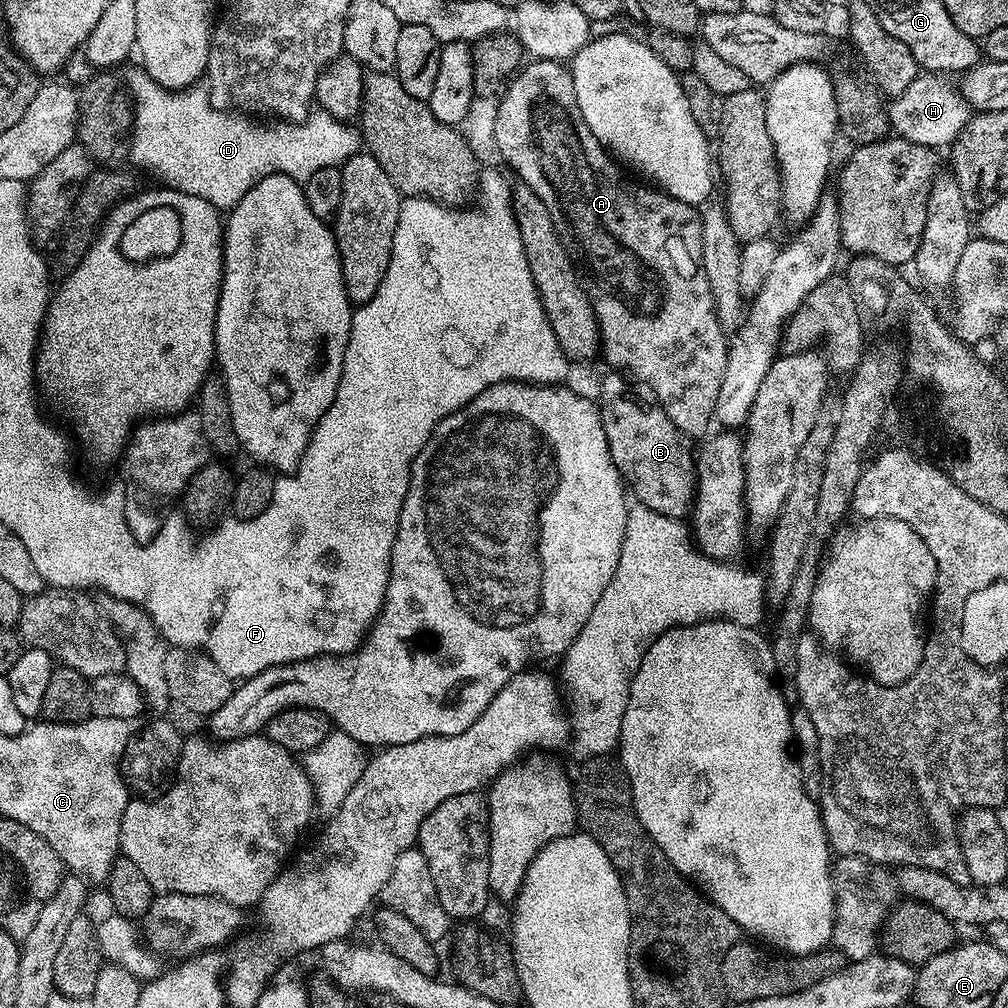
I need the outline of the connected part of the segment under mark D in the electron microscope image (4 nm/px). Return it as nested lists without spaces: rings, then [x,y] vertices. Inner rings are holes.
[[[135,66],[126,75],[126,87],[128,95],[132,98],[132,130],[130,133],[130,160],[136,163],[138,167],[145,168],[148,172],[153,172],[157,176],[161,185],[175,188],[178,192],[186,194],[194,194],[198,198],[206,198],[206,202],[210,202],[214,207],[221,210],[231,210],[244,195],[247,194],[253,186],[262,178],[266,178],[270,174],[286,174],[290,178],[301,182],[310,178],[310,174],[314,174],[314,170],[322,170],[326,166],[339,166],[348,160],[351,156],[355,156],[362,148],[362,137],[355,127],[349,126],[343,120],[335,120],[332,115],[323,110],[309,111],[308,117],[299,122],[276,122],[273,128],[263,128],[260,124],[255,124],[252,120],[243,120],[243,115],[237,114],[232,110],[221,110],[215,108],[212,99],[208,97],[207,87],[193,86],[190,88],[181,88],[173,90],[164,88],[158,82],[154,82],[154,78],[150,78],[150,74],[145,72],[143,67]]]

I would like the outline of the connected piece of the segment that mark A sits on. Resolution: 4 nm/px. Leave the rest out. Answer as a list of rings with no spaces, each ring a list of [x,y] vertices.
[[[533,59],[531,62],[525,63],[508,81],[498,103],[500,105],[496,108],[496,121],[492,124],[492,140],[496,143],[501,158],[520,175],[518,177],[519,183],[534,190],[534,194],[538,194],[538,198],[542,198],[546,210],[550,210],[550,218],[555,222],[556,233],[564,241],[568,251],[572,253],[575,263],[585,273],[588,271],[592,275],[589,280],[587,277],[586,291],[596,315],[596,323],[600,326],[603,359],[606,358],[610,363],[625,368],[625,370],[620,369],[625,373],[633,372],[645,384],[643,387],[659,402],[662,410],[666,410],[670,422],[674,422],[674,426],[678,426],[678,430],[684,436],[695,438],[695,436],[701,435],[700,437],[703,437],[705,435],[703,432],[708,427],[713,427],[714,424],[718,390],[722,390],[722,374],[726,374],[726,358],[728,357],[730,340],[724,328],[719,324],[714,295],[710,292],[706,271],[703,269],[701,213],[693,205],[668,196],[655,187],[643,188],[642,185],[635,184],[634,181],[624,177],[623,170],[625,171],[625,169],[613,159],[607,148],[601,146],[598,138],[594,138],[590,126],[586,126],[586,122],[582,118],[582,110],[578,106],[578,94],[574,94],[571,71],[561,61]]]

